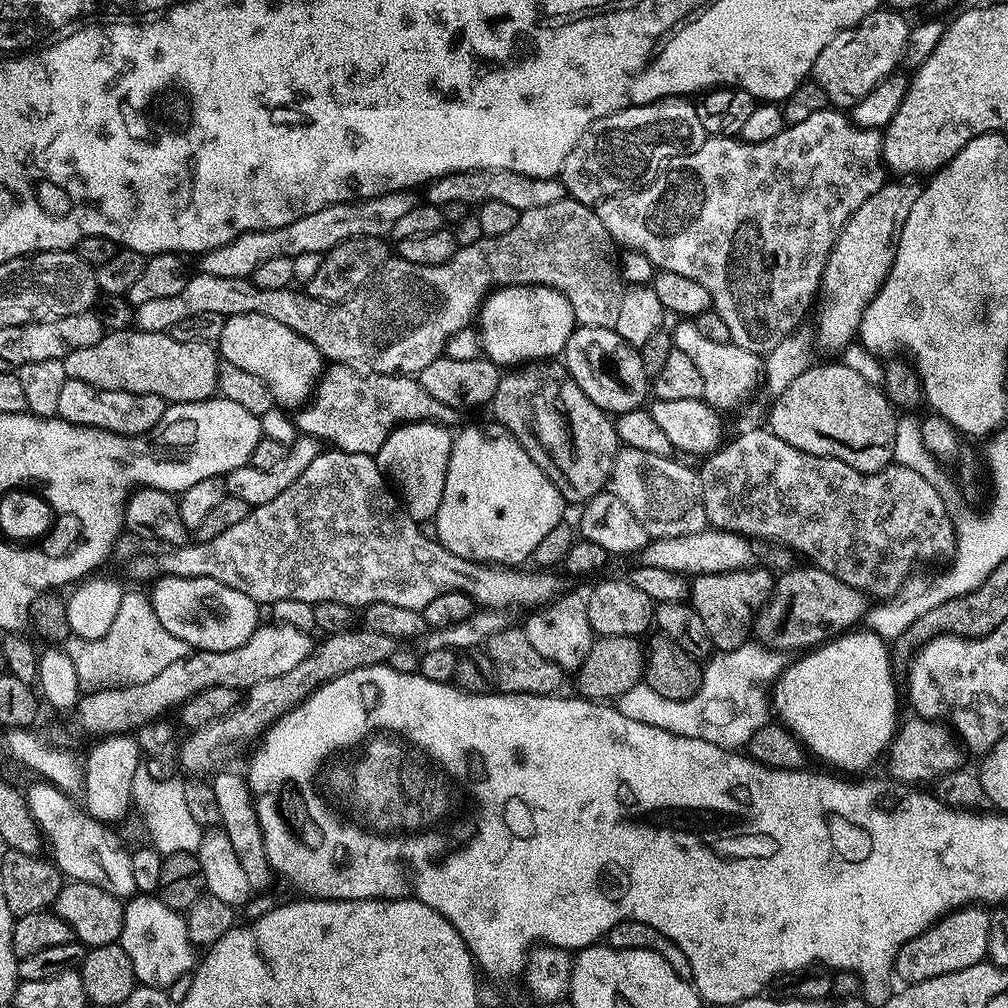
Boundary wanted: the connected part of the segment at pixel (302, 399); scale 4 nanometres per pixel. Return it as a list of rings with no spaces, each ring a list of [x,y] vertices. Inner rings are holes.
[[[266,314],[227,317],[218,341],[218,352],[226,362],[246,370],[246,374],[254,374],[254,378],[260,378],[266,390],[270,390],[273,401],[279,407],[281,404],[291,410],[299,409],[312,399],[326,367],[325,357],[321,356],[314,342],[290,330],[290,326],[282,326],[282,322],[266,318]]]

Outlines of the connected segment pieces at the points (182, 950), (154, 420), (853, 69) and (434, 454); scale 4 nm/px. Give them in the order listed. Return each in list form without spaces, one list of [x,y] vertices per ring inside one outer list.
[[[137,894],[125,903],[118,943],[130,958],[135,979],[146,988],[167,990],[182,974],[191,973],[198,963],[198,948],[190,936],[185,913],[166,906],[156,894]]]
[[[69,380],[58,394],[58,410],[56,415],[66,422],[74,422],[78,426],[90,426],[110,430],[114,434],[123,436],[137,436],[146,434],[152,427],[162,420],[164,411],[169,407],[167,400],[158,398],[158,394],[130,394],[126,390],[98,390],[98,386],[89,386],[86,382]]]
[[[881,6],[876,11],[866,14],[862,22],[839,32],[830,42],[826,42],[826,50],[818,54],[810,73],[811,79],[818,88],[825,92],[829,105],[840,110],[851,110],[859,100],[882,78],[891,76],[900,68],[902,50],[906,50],[909,21],[901,13]]]
[[[427,420],[403,424],[401,428],[395,428],[376,451],[376,465],[398,493],[404,511],[412,520],[435,520],[438,506],[442,506],[442,490],[446,486],[446,470],[454,439],[453,433],[446,429],[444,424],[429,424]]]

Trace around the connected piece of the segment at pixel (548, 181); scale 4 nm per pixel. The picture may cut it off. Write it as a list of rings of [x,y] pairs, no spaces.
[[[474,170],[473,172],[455,172],[453,176],[439,176],[427,185],[427,203],[437,206],[444,204],[473,204],[479,206],[486,202],[507,202],[514,210],[525,212],[535,210],[537,206],[551,206],[565,199],[564,185],[555,176],[550,178],[532,178],[518,174],[514,170]]]

